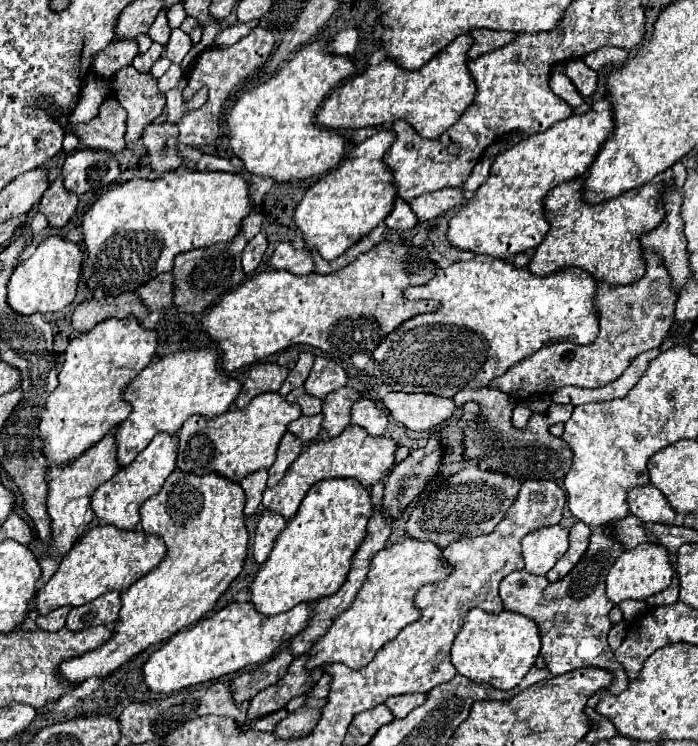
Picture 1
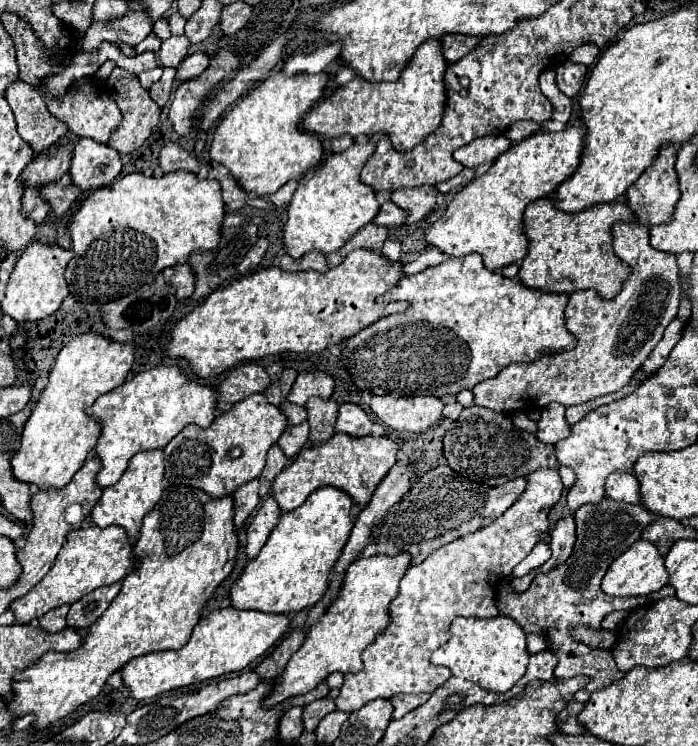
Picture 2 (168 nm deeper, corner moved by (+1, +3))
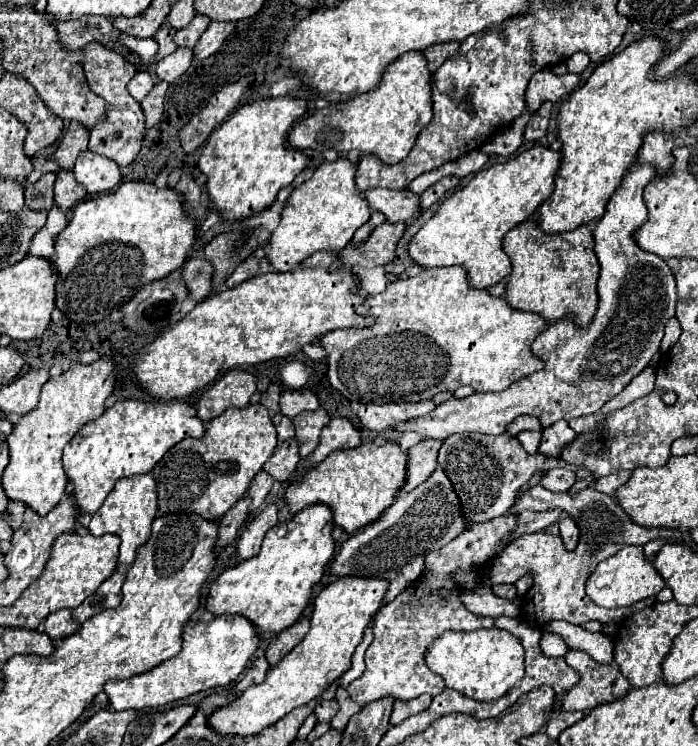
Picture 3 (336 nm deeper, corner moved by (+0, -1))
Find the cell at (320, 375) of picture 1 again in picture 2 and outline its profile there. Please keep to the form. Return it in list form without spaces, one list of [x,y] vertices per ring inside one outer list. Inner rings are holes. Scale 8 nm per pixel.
[[[303,371],[297,375],[287,401],[295,405],[305,405],[309,397],[329,399],[333,393],[333,379],[323,371]]]

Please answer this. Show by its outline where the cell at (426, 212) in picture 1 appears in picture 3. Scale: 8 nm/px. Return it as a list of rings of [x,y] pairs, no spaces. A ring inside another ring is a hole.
[[[368,189],[364,193],[364,199],[368,201],[372,211],[380,211],[386,215],[390,223],[408,221],[412,219],[420,209],[420,197],[412,193],[410,189],[392,191],[392,189]]]

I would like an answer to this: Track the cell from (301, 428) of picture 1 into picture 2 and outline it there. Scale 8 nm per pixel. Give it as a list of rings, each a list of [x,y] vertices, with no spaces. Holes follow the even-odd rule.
[[[301,423],[301,425],[293,425],[287,427],[285,433],[279,437],[277,445],[281,447],[281,451],[285,453],[287,459],[295,459],[299,455],[299,451],[305,447],[309,439],[309,423]]]

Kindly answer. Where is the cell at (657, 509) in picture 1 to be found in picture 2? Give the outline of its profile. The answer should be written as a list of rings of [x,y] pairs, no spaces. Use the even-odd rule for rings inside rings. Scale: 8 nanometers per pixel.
[[[611,473],[605,481],[607,497],[625,503],[639,503],[639,483],[631,473]]]

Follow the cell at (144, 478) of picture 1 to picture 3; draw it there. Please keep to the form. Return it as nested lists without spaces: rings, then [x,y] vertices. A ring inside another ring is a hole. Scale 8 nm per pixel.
[[[142,473],[142,475],[132,475],[132,477],[122,477],[116,483],[116,489],[106,497],[102,507],[92,515],[90,519],[90,535],[104,535],[104,533],[114,533],[122,539],[120,543],[120,565],[132,565],[136,557],[136,549],[146,543],[146,537],[150,535],[150,525],[152,519],[158,513],[158,493],[156,493],[156,481],[152,473]]]

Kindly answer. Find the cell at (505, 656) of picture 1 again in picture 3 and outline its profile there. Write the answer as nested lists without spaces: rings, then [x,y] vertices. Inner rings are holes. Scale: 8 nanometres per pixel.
[[[492,627],[476,631],[446,631],[426,653],[426,665],[444,677],[446,687],[478,701],[494,701],[524,677],[524,647],[512,633]]]

